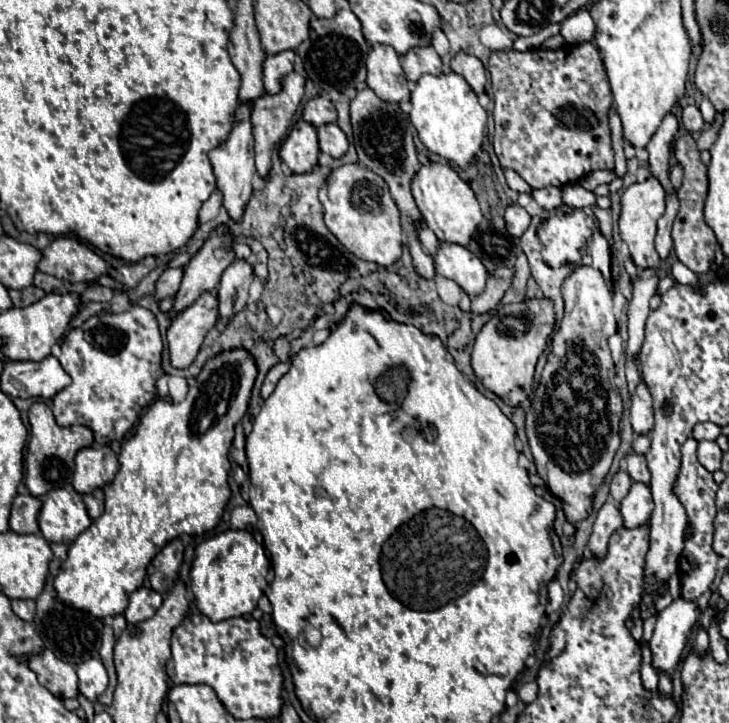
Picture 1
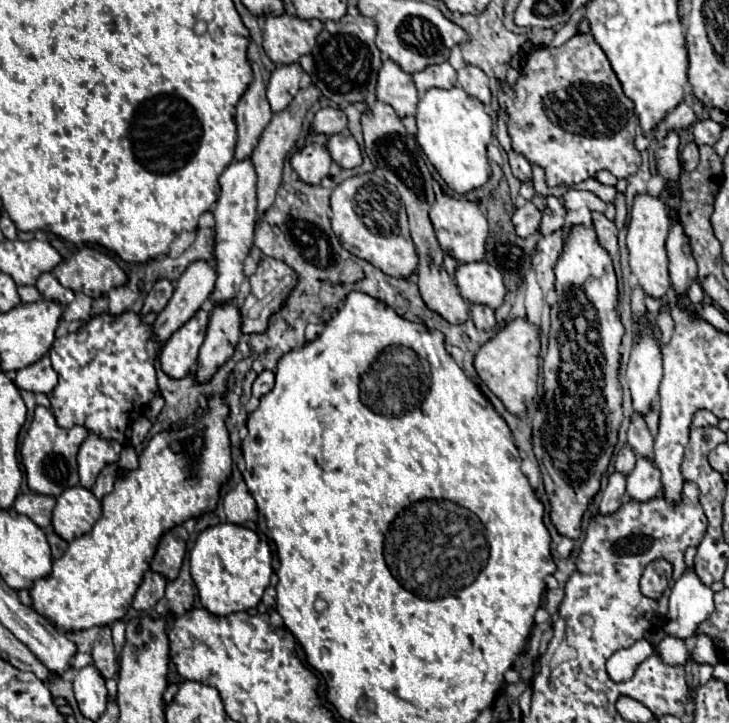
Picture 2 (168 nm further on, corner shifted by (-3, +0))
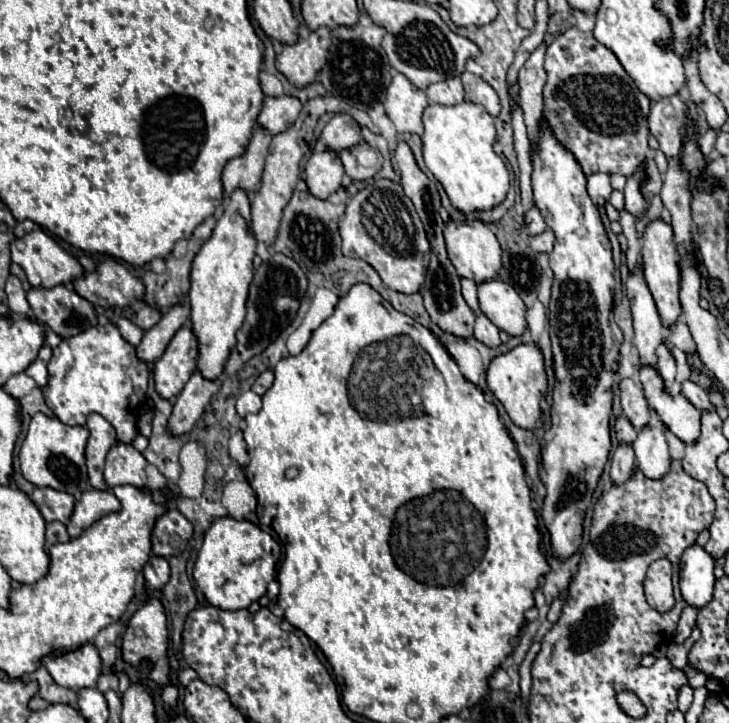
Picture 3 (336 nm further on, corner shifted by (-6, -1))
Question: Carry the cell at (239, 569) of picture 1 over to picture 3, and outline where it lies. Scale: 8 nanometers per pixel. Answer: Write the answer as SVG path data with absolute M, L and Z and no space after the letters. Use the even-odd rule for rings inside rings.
M229 516L217 518L205 532L203 546L195 560L193 578L211 606L221 610L249 608L249 604L257 602L267 592L267 584L275 578L279 556L279 544L259 526Z

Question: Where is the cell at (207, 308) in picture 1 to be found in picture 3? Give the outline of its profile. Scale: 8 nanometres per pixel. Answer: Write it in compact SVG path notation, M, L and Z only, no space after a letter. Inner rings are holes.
M183 326L177 330L173 340L169 342L169 348L153 368L155 388L163 398L173 400L183 390L191 374L197 370L195 358L199 358L195 332L189 326Z

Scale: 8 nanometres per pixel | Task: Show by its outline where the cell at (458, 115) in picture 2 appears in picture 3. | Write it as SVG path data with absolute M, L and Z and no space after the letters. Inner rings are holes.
M431 102L423 112L423 158L427 168L445 188L451 204L469 214L475 210L491 210L501 204L509 190L509 172L503 160L493 152L495 126L493 116L475 102L443 106Z

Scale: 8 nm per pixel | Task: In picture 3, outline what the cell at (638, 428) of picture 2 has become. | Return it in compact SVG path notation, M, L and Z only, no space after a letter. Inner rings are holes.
M621 380L621 406L625 418L633 424L635 430L643 430L643 426L649 424L651 408L647 406L647 398L643 394L643 388L637 380Z

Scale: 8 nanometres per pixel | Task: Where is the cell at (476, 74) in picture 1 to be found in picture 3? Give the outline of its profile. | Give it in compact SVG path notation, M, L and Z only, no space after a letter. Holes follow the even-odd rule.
M463 72L461 80L463 80L463 88L465 88L465 100L485 106L491 116L499 114L499 110L501 110L499 98L497 98L495 90L491 90L491 86L481 76L475 76L471 72Z

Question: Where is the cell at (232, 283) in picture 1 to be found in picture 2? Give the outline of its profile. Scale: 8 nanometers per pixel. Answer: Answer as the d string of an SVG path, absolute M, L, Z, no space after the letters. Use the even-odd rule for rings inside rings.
M228 301L228 305L218 305L210 313L208 333L200 347L198 367L194 371L194 381L204 385L208 383L218 367L222 367L234 353L234 347L240 337L240 311L236 301Z

